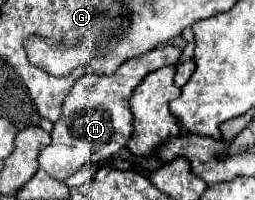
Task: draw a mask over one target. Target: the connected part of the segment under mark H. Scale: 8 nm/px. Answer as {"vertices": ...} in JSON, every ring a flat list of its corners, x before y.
{"vertices":[[168,44,164,48,150,50,138,58,124,62,112,76,82,76,76,86,72,86,70,94,62,104,62,118,54,124,50,146,46,146,38,156,40,168,46,170,52,178,64,182,76,170,90,162,106,162,118,158,134,130,132,114,128,108,132,90,152,70,168,64,178,64,180,54,182,50,178,50,174,44]]}

